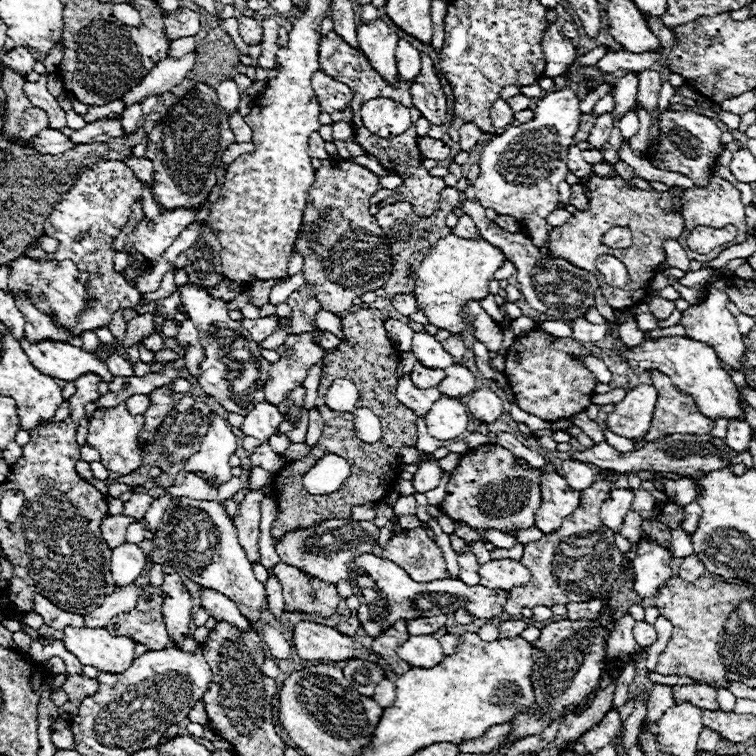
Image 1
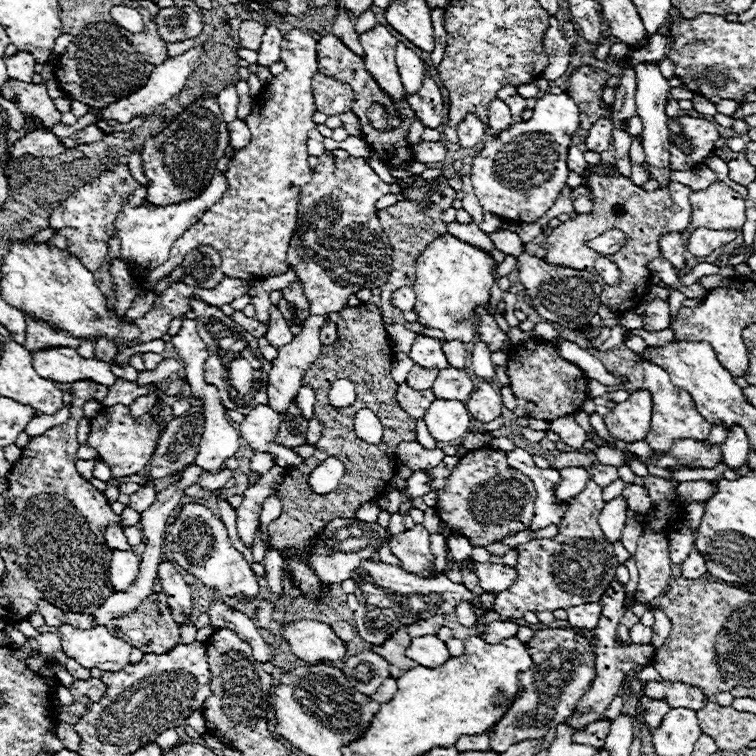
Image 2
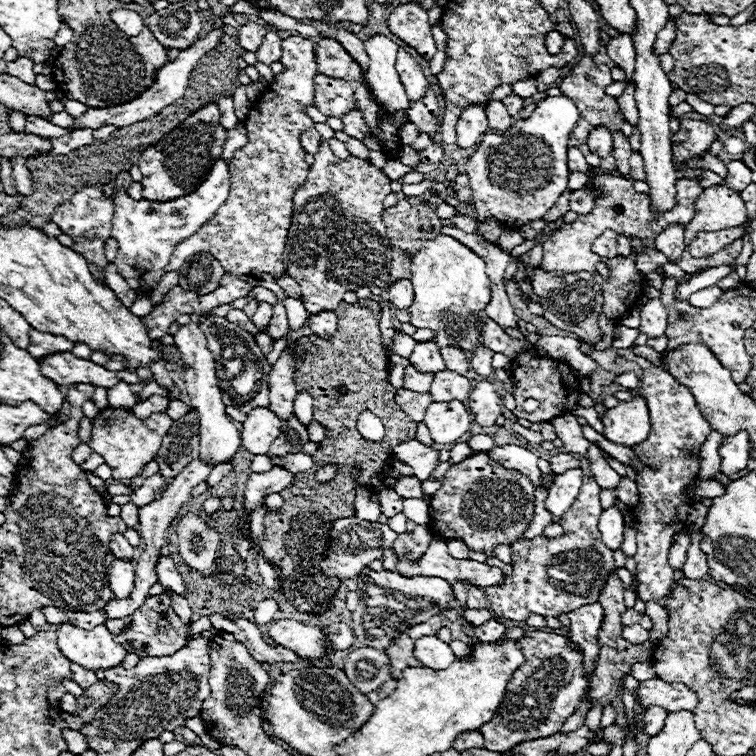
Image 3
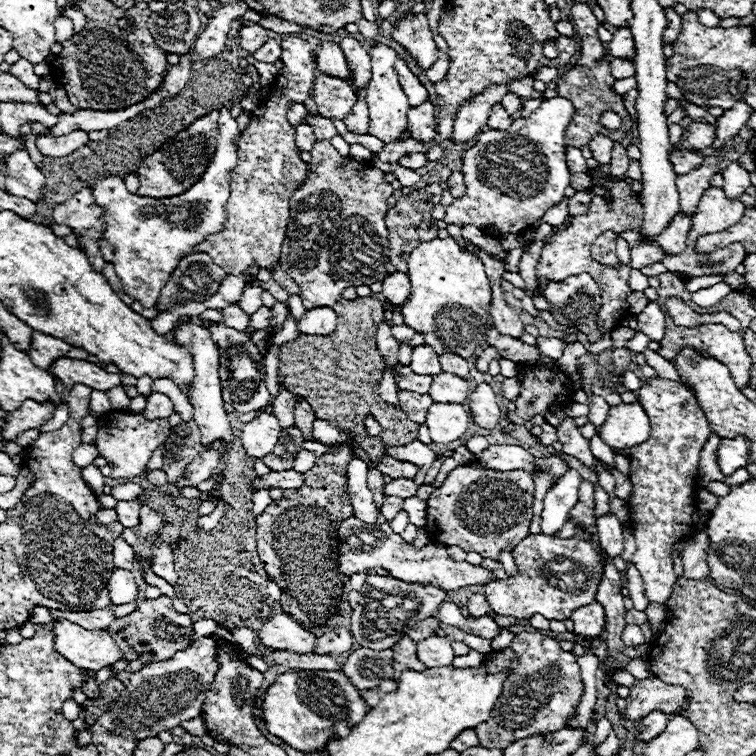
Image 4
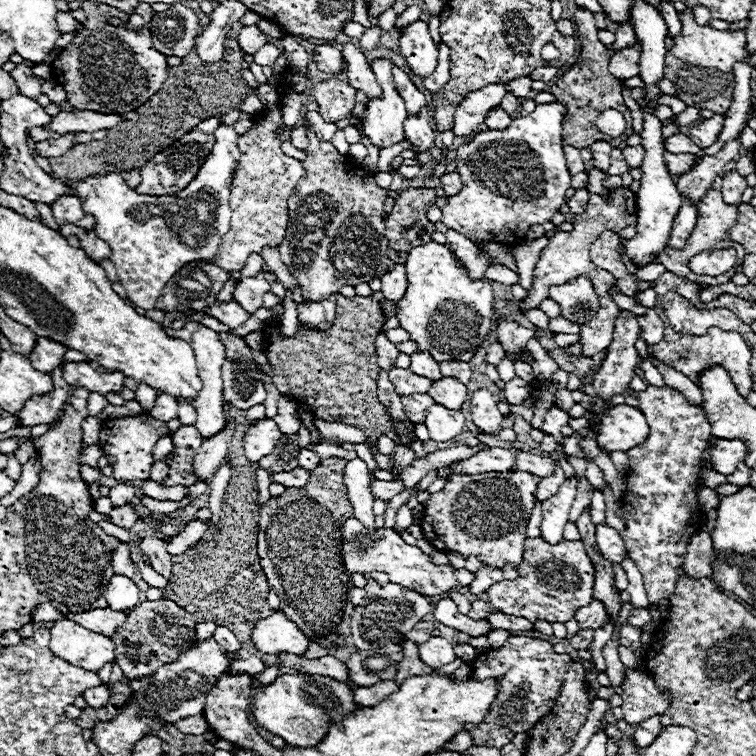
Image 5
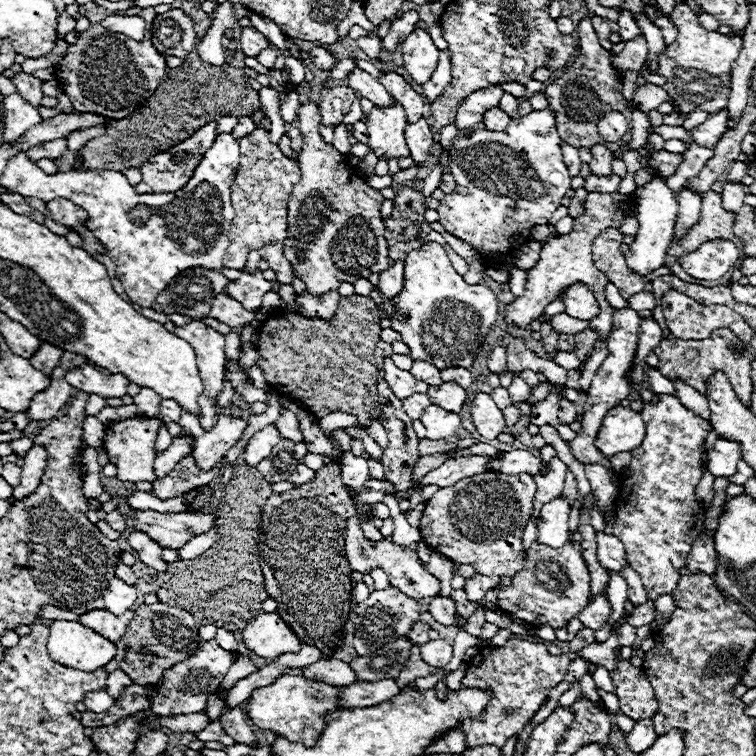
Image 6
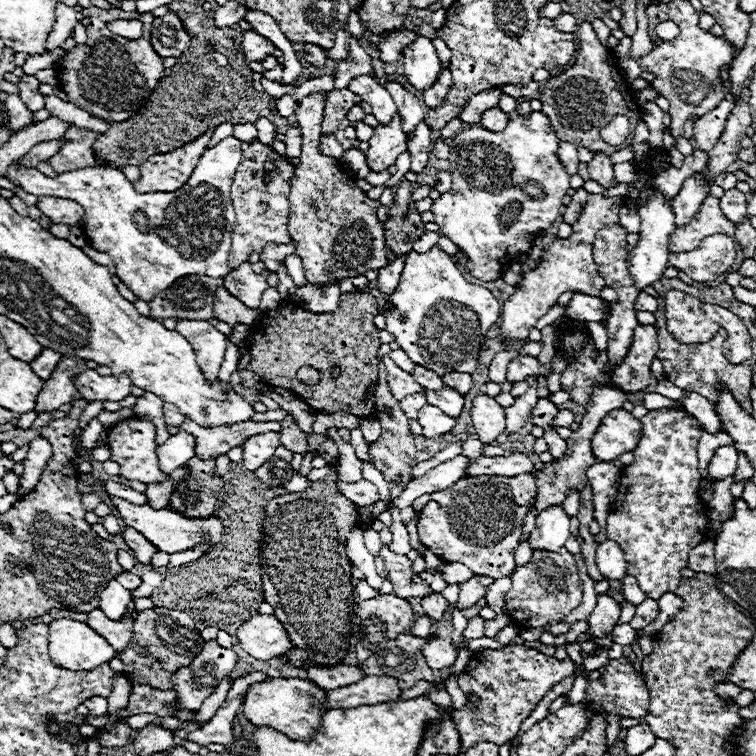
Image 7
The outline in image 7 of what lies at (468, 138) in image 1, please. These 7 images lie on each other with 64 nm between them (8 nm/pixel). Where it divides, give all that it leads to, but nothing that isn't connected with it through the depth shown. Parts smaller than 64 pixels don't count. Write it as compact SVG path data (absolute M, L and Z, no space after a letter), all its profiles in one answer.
M490 88L490 90L484 90L484 92L478 92L474 94L468 104L464 106L462 114L458 116L464 124L478 124L482 114L494 106L498 106L498 100L502 96L502 90L500 88Z

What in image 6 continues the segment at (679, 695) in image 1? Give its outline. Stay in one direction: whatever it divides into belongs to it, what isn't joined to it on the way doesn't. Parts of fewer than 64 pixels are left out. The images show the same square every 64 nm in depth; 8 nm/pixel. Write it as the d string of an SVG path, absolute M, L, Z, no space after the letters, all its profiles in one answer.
M618 660L618 668L610 672L620 698L620 710L624 716L638 720L648 720L658 712L658 700L654 688L648 682L642 668L632 666L630 662Z

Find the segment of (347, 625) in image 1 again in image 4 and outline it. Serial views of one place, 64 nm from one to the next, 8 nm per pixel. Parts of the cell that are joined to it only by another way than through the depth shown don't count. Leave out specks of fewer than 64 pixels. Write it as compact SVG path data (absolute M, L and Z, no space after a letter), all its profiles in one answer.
M338 626L338 628L332 628L328 630L322 638L318 638L316 642L316 654L342 654L342 652L348 652L352 648L352 632L346 630L344 626Z

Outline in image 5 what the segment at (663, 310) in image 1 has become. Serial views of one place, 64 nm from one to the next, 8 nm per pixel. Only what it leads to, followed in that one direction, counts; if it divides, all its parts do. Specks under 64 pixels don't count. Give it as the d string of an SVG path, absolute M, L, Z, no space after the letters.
M648 308L644 316L640 316L640 330L642 338L652 346L664 338L664 322L656 314L656 308Z

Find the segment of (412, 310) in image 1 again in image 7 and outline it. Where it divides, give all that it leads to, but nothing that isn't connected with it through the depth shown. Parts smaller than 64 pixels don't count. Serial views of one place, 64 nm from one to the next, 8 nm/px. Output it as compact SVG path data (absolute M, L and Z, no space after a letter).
M396 258L390 266L378 270L378 290L384 294L392 294L400 284L400 274L404 270L404 258Z

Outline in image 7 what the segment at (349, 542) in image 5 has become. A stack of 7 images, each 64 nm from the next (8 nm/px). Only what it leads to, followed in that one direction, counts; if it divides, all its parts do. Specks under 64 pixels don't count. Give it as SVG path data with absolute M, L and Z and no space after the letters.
M382 546L378 554L386 562L386 576L392 582L393 592L402 598L424 598L432 594L432 588L412 570L408 556L392 552L388 546Z

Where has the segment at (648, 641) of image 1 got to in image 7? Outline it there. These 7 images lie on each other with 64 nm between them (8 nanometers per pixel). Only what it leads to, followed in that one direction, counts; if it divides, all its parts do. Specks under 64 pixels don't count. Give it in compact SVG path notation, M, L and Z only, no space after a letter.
M618 624L618 626L614 626L614 630L612 630L612 638L614 638L616 644L628 646L628 644L634 642L636 630L634 630L630 624Z

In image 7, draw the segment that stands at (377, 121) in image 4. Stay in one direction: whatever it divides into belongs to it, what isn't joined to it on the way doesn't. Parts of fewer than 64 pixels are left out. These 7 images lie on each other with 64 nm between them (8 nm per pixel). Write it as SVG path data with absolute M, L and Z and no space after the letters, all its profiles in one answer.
M396 112L388 124L378 124L368 144L370 148L366 152L366 160L370 170L386 170L390 164L394 164L396 158L408 150L400 114Z

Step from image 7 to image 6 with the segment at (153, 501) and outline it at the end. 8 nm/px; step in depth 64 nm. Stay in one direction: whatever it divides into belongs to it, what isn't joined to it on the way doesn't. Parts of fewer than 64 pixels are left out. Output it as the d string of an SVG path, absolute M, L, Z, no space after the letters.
M192 452L186 454L178 466L174 466L174 472L170 472L164 480L158 480L154 482L154 490L156 490L156 496L160 500L166 500L166 498L172 498L172 496L178 496L182 492L188 492L190 488L194 486L202 486L210 483L213 479L220 476L222 463L216 464L216 466L210 470L210 472L200 472L194 464L194 456Z

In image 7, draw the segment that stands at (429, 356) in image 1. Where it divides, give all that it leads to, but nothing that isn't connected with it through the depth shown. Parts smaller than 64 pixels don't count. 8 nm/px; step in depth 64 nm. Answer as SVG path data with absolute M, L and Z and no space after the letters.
M414 366L414 370L412 370L412 374L414 374L414 380L418 382L418 384L422 384L422 386L426 386L426 390L440 390L444 384L442 384L442 378L436 374L436 372L432 372L432 370L428 370L428 368L424 368L424 366Z

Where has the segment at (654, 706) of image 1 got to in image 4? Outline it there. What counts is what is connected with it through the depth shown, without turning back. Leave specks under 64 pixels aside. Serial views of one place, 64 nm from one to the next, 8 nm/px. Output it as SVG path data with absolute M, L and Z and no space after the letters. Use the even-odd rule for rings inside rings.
M654 710L648 716L644 716L640 720L640 736L642 736L642 740L650 742L652 738L656 738L664 730L666 722L668 722L668 714L664 714L660 710ZM660 726L662 726L662 730L660 730Z

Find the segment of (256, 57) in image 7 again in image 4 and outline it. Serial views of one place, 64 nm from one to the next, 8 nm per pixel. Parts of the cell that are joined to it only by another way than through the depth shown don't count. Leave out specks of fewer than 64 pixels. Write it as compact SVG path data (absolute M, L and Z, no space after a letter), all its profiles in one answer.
M260 24L244 26L244 28L240 30L238 44L240 44L240 48L244 48L244 50L248 50L248 52L252 54L252 52L256 52L256 50L268 40L268 36L270 36L270 30L266 30L266 28L260 26Z

